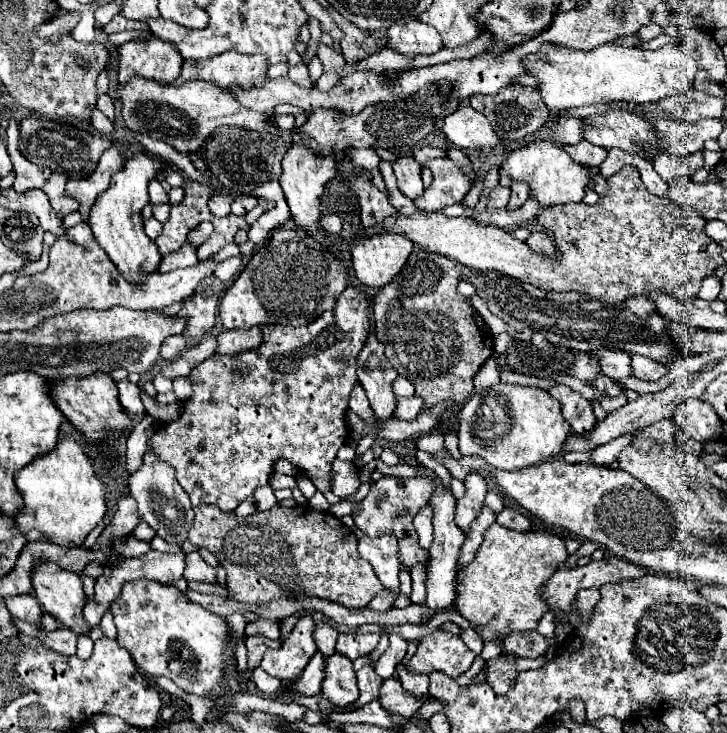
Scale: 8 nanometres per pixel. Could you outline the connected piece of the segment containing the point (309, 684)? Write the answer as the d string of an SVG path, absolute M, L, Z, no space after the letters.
M316 652L316 656L312 656L308 666L304 668L302 676L298 680L294 680L286 692L316 696L316 694L320 694L322 678L324 678L324 656L320 652Z

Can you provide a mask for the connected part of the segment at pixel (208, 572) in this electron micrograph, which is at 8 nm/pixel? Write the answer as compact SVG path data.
M198 550L186 554L186 570L184 570L184 578L186 580L194 580L194 582L206 582L212 584L216 582L216 568L206 564L202 560L202 556L198 554Z

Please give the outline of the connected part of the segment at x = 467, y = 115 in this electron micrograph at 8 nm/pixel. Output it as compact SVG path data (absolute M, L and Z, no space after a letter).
M460 106L460 110L444 118L444 134L450 142L466 149L490 148L500 142L486 116L470 106Z

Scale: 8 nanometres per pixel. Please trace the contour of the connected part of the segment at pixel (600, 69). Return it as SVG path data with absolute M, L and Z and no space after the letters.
M682 42L662 46L654 52L640 50L636 46L618 46L602 44L590 52L580 52L572 48L562 48L558 44L544 44L536 54L530 54L522 60L522 66L528 76L538 80L538 94L544 104L552 110L564 110L584 104L598 102L658 102L668 96L684 94L694 86L694 74L698 72L696 60L688 54Z

